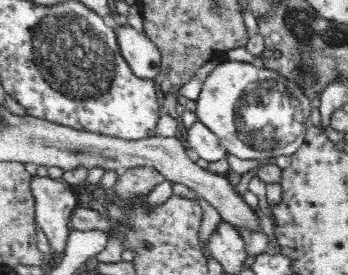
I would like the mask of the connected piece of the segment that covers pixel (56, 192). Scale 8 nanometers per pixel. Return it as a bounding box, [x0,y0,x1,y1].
[31,175,76,255]

